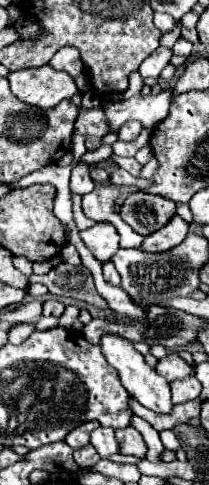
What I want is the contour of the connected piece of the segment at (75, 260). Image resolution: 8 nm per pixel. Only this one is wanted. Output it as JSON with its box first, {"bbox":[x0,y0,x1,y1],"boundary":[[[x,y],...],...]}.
{"bbox":[61,244,81,266],"boundary":[[[65,244],[65,246],[61,248],[61,254],[63,254],[63,262],[73,264],[73,266],[81,264],[81,258],[79,258],[79,254],[77,254],[77,250],[75,250],[73,244]]]}

